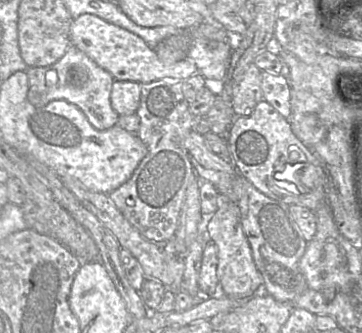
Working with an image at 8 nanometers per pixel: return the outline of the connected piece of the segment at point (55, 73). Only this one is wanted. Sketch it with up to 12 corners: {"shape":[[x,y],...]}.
{"shape":[[74,45],[28,67],[31,104],[65,100],[99,131],[117,124],[115,79]]}

